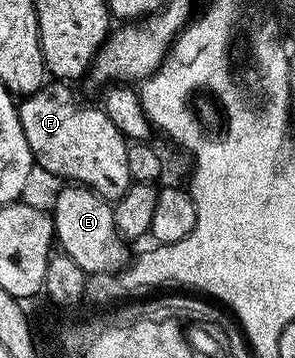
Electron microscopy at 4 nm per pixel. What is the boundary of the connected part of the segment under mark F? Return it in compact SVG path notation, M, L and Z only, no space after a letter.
M47 83L17 102L24 139L28 139L28 147L39 170L43 169L54 177L63 177L63 182L93 189L106 201L116 203L132 183L128 175L128 138L118 130L116 123L112 123L112 119L108 119L105 109L97 104L85 105L70 89L73 88L66 83Z

